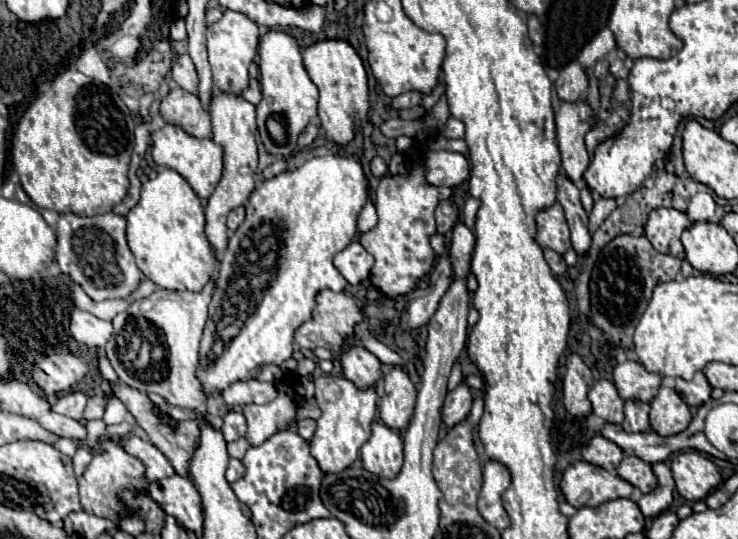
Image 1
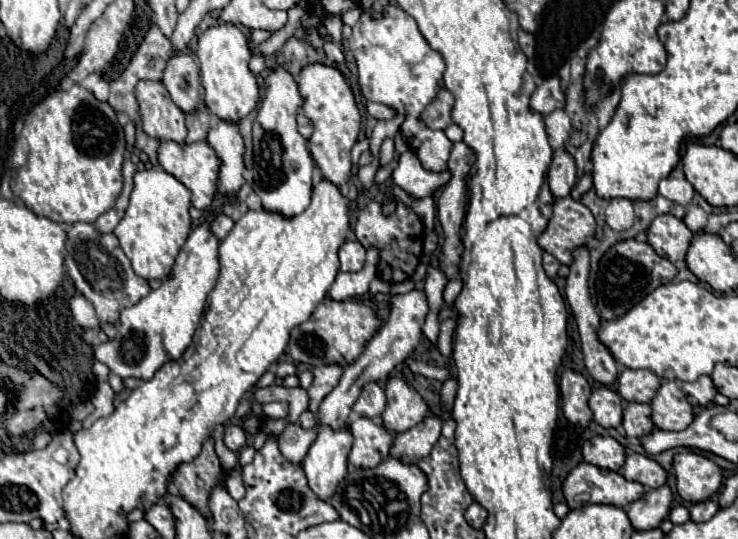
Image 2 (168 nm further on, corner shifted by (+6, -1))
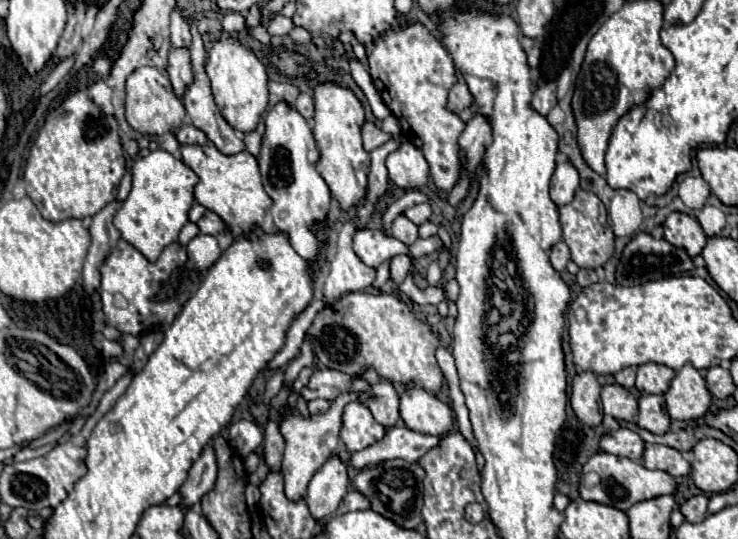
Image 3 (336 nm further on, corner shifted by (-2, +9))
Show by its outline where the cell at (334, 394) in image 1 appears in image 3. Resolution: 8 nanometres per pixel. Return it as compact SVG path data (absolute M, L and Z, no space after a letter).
M332 453L308 483L306 501L316 521L334 515L338 503L348 491L348 471L338 453Z

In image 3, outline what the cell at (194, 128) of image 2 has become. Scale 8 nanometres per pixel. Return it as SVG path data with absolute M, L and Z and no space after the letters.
M192 123L182 125L176 133L176 139L180 143L192 143L192 145L206 145L208 143L208 137L204 137L204 133L200 129L196 129Z

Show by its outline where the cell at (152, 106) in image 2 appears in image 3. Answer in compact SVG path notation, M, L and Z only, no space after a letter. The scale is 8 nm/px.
M144 67L136 69L126 81L126 119L132 129L144 135L162 135L168 129L178 129L186 119L186 109L182 99L174 93L170 77L158 69Z

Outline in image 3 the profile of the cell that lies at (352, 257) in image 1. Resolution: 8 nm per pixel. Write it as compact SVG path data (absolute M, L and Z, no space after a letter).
M360 229L354 235L354 253L368 267L378 267L394 255L408 253L408 247L394 237L386 237L380 229Z

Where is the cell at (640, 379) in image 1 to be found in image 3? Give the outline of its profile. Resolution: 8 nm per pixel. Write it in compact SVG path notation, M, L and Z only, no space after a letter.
M644 363L636 369L636 389L640 393L666 393L674 371L660 363Z

